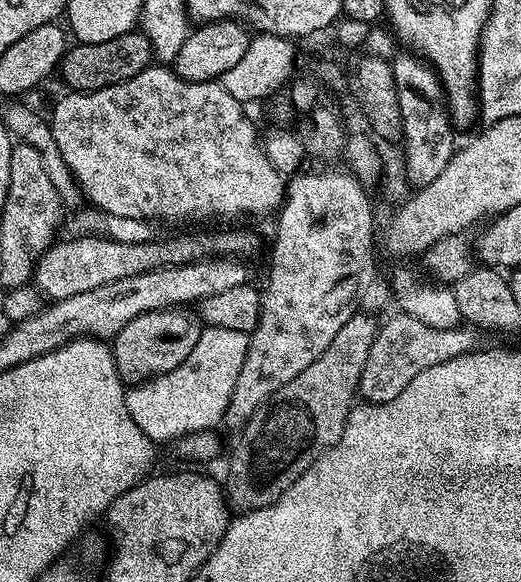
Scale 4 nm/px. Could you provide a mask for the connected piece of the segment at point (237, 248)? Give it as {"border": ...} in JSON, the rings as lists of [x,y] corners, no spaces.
{"border":[[[226,230],[218,232],[214,236],[176,236],[170,240],[151,240],[146,243],[120,243],[113,239],[102,236],[78,236],[67,238],[68,240],[53,244],[44,252],[42,258],[36,263],[33,283],[37,291],[47,299],[61,300],[73,297],[74,294],[82,294],[83,291],[94,290],[97,286],[105,285],[106,282],[118,281],[135,274],[142,274],[155,268],[164,268],[166,265],[189,264],[192,261],[204,259],[207,255],[225,255],[235,257],[251,256],[258,246],[257,236],[248,230]]]}

